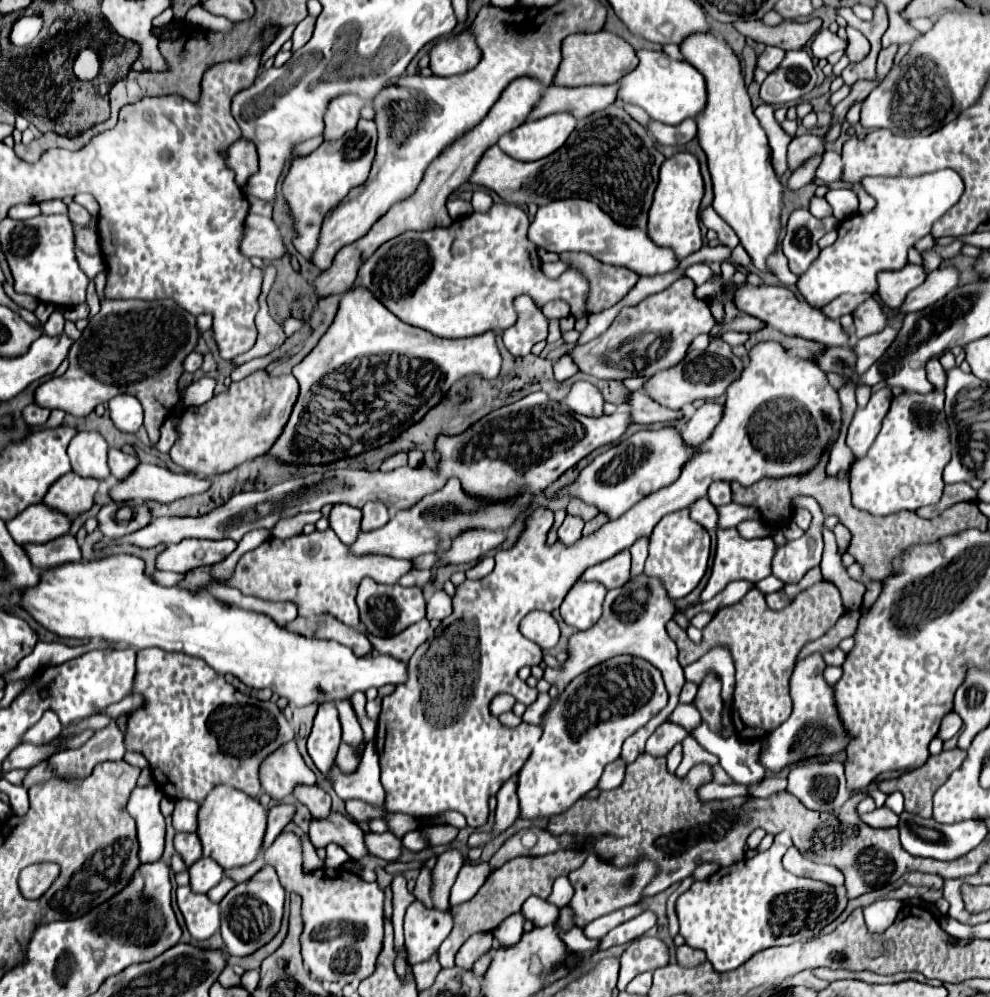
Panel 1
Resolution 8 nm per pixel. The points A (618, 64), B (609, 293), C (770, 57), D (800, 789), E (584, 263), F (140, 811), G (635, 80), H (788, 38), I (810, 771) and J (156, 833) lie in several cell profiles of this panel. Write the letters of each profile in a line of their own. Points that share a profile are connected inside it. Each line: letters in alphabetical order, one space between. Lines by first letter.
A
B E
C
D I
F J
G
H

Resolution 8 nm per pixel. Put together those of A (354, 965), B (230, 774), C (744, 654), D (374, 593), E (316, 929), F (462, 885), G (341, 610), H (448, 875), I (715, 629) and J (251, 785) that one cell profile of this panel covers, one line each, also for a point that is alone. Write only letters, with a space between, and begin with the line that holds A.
A E
B J
C I
D
F
G
H

